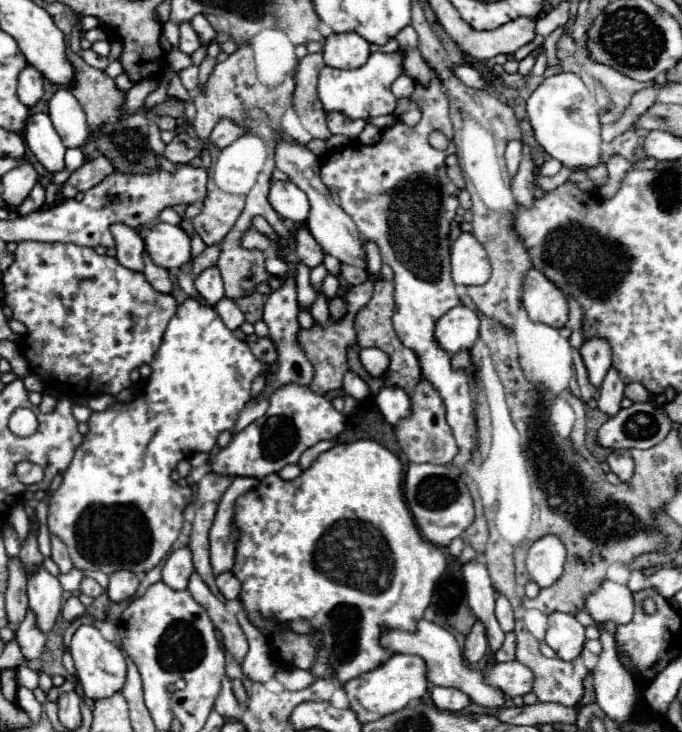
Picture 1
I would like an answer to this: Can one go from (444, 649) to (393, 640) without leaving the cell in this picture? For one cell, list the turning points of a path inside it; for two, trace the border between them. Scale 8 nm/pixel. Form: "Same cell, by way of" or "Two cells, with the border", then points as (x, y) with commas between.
Same cell, by way of (444, 650)

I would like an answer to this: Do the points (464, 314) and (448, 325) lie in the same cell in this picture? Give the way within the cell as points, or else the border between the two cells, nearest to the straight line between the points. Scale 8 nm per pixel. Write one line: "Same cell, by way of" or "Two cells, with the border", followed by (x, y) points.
Same cell, by way of (466, 323)

